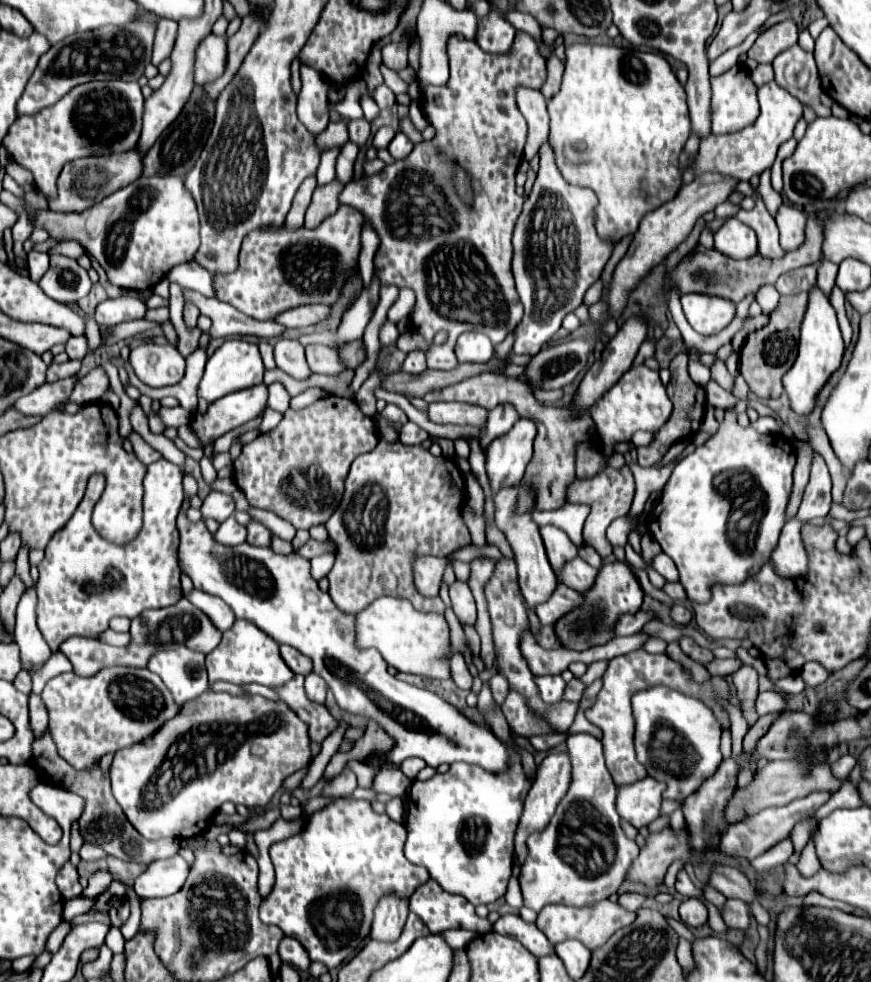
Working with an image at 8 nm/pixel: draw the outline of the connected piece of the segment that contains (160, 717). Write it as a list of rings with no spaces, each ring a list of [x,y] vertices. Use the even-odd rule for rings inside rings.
[[[113,665],[93,677],[63,673],[47,681],[41,699],[49,711],[49,731],[65,761],[77,771],[89,769],[103,755],[131,747],[173,719],[183,705],[175,703],[159,675],[145,667]]]

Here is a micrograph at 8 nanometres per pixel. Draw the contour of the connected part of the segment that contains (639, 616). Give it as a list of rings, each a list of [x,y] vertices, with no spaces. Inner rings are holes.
[[[635,613],[635,615],[629,615],[629,617],[621,617],[623,621],[617,621],[617,635],[635,635],[637,631],[641,631],[641,627],[653,619],[651,613]]]

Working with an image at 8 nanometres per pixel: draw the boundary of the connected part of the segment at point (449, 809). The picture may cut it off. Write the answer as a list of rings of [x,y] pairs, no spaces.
[[[453,763],[447,773],[437,773],[427,781],[415,781],[407,801],[405,857],[415,865],[423,865],[429,871],[429,877],[447,893],[463,895],[475,907],[495,903],[507,891],[513,867],[515,831],[529,787],[531,783],[527,781],[523,767],[509,769],[509,773],[485,773],[481,767],[465,763]]]

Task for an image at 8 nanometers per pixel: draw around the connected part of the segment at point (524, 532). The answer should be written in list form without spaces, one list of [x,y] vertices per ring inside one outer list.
[[[517,486],[506,487],[505,493],[497,493],[497,501],[493,501],[495,503],[495,521],[497,521],[497,527],[505,533],[505,537],[507,537],[511,549],[513,549],[513,559],[517,563],[521,593],[527,599],[527,603],[531,607],[535,607],[537,603],[543,603],[551,597],[551,593],[557,587],[557,577],[555,577],[555,571],[551,567],[549,559],[547,559],[543,541],[541,541],[541,535],[539,535],[539,527],[537,527],[537,523],[533,521],[531,515],[509,517],[509,514],[512,514],[512,508],[517,505],[517,493]]]

